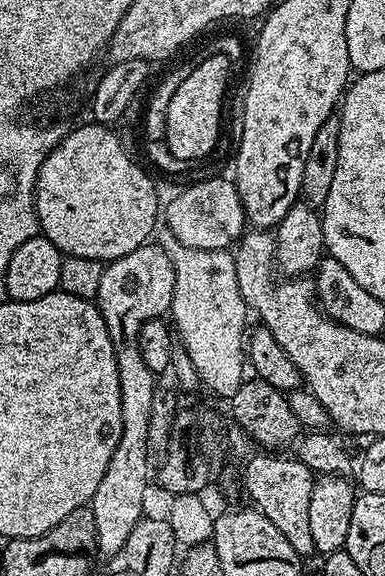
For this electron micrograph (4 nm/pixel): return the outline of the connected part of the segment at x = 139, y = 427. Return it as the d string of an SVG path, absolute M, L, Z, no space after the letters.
M145 243L137 250L110 261L101 274L101 290L97 297L99 313L105 318L105 326L113 342L117 378L121 386L121 438L89 505L95 527L95 547L107 556L118 557L122 553L125 538L129 538L133 526L143 519L147 475L150 477L153 472L153 464L151 466L147 459L153 455L149 442L149 418L153 414L153 398L157 394L157 376L149 370L149 366L145 366L145 358L141 358L139 335L145 322L158 320L170 313L175 289L173 262L166 247L155 243Z

